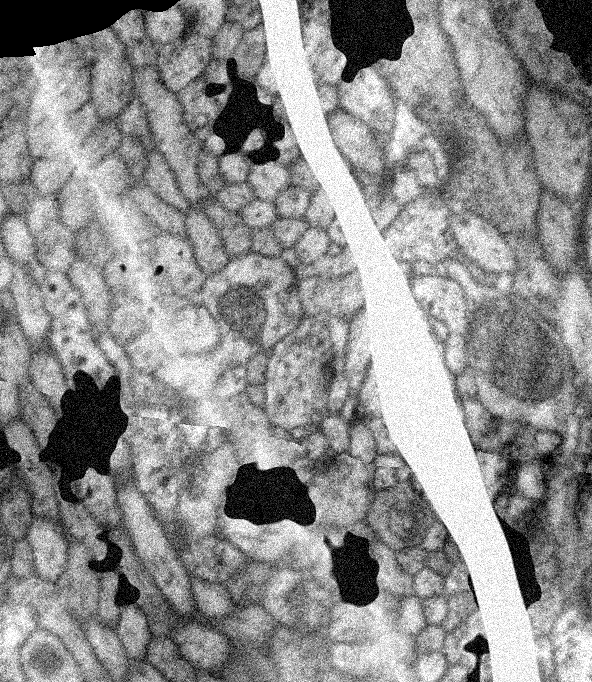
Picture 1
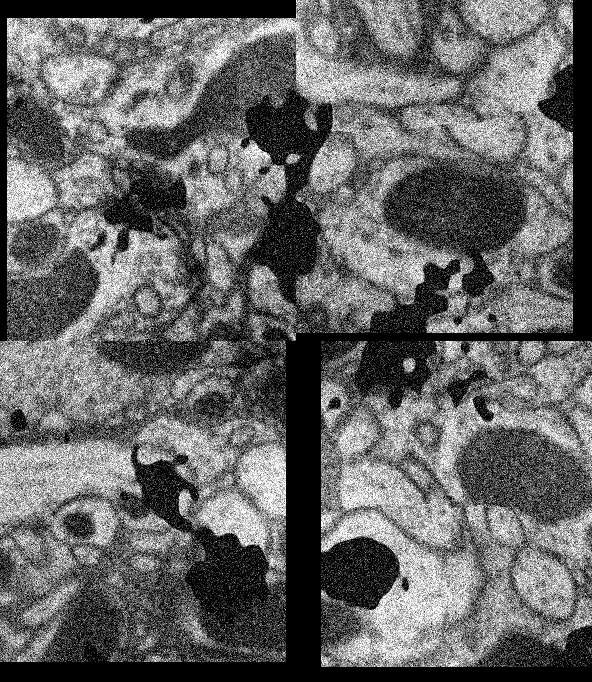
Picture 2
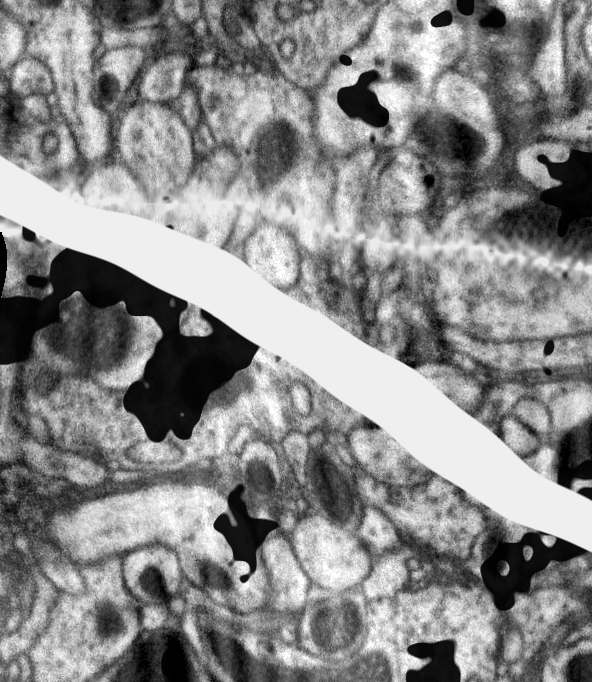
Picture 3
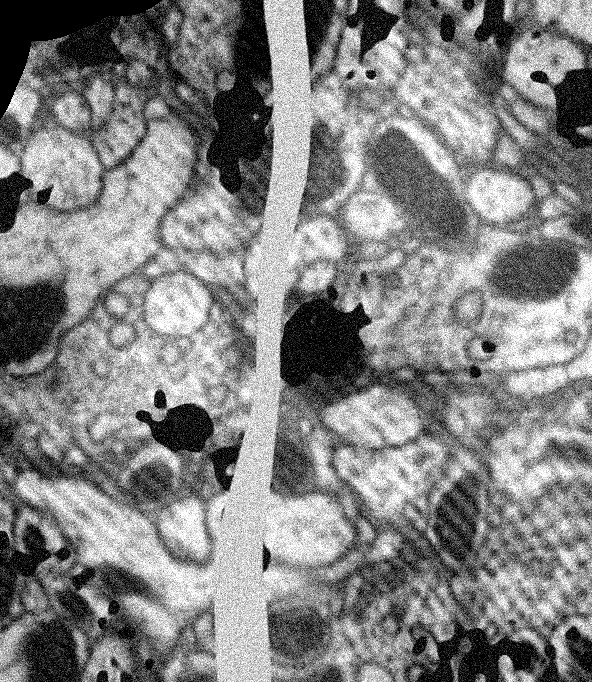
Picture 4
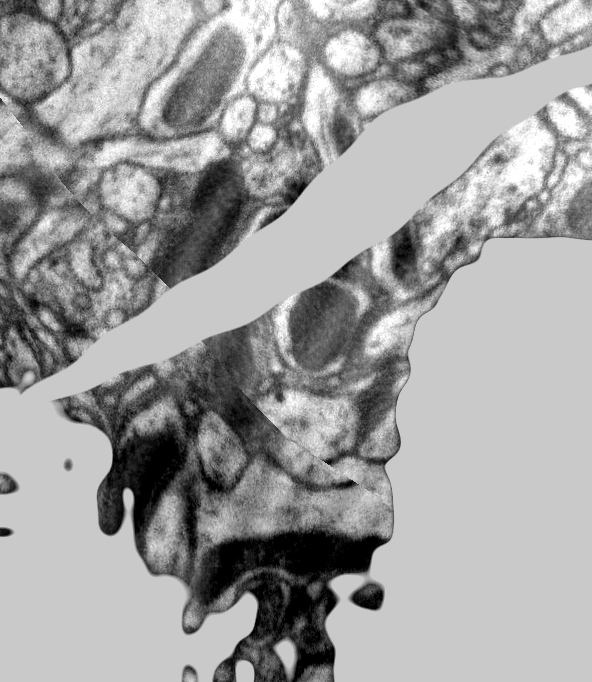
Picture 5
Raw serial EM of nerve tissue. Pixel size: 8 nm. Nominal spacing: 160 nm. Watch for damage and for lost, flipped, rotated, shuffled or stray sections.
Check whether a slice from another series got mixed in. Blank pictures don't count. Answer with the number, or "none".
1

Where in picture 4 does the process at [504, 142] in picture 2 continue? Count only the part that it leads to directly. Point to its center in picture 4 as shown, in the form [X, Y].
[501, 197]

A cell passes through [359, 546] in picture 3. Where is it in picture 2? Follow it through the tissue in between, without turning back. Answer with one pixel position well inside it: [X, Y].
[20, 192]

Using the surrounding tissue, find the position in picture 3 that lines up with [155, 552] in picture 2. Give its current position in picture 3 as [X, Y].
[209, 618]

